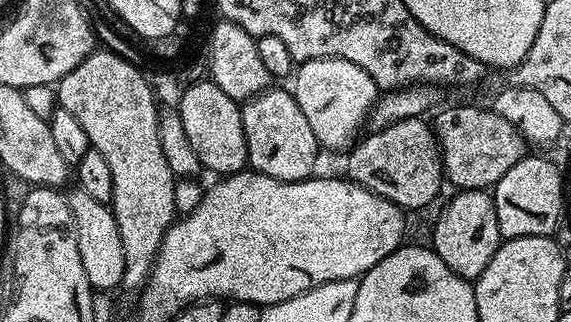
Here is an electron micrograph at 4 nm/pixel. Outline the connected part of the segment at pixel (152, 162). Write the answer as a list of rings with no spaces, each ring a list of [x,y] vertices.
[[[96,48],[91,55],[73,72],[69,72],[57,83],[57,102],[65,112],[71,113],[85,128],[85,136],[89,136],[91,148],[101,152],[109,163],[113,175],[113,196],[109,203],[113,216],[117,220],[117,232],[121,232],[121,244],[125,244],[125,276],[122,289],[142,291],[147,285],[151,269],[155,267],[155,257],[159,255],[161,244],[171,223],[177,215],[173,204],[176,176],[165,160],[165,152],[161,152],[161,136],[159,135],[160,107],[155,107],[157,95],[152,89],[148,75],[139,71],[136,63],[125,59],[106,48]]]

